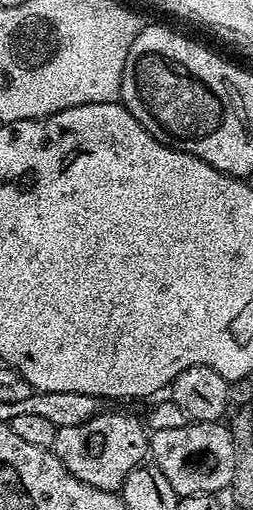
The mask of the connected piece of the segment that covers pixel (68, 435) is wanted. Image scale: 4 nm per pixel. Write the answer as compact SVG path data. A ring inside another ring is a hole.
M103 411L84 423L60 427L52 446L54 454L76 479L97 489L121 490L122 484L150 453L150 433L141 420L130 413Z

